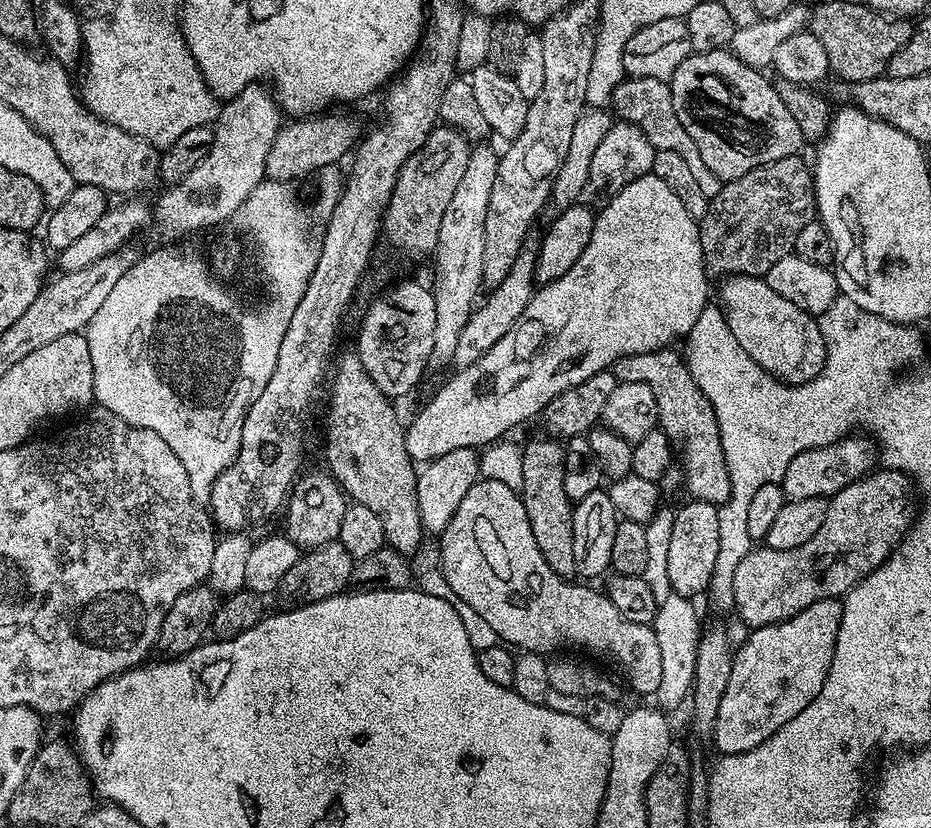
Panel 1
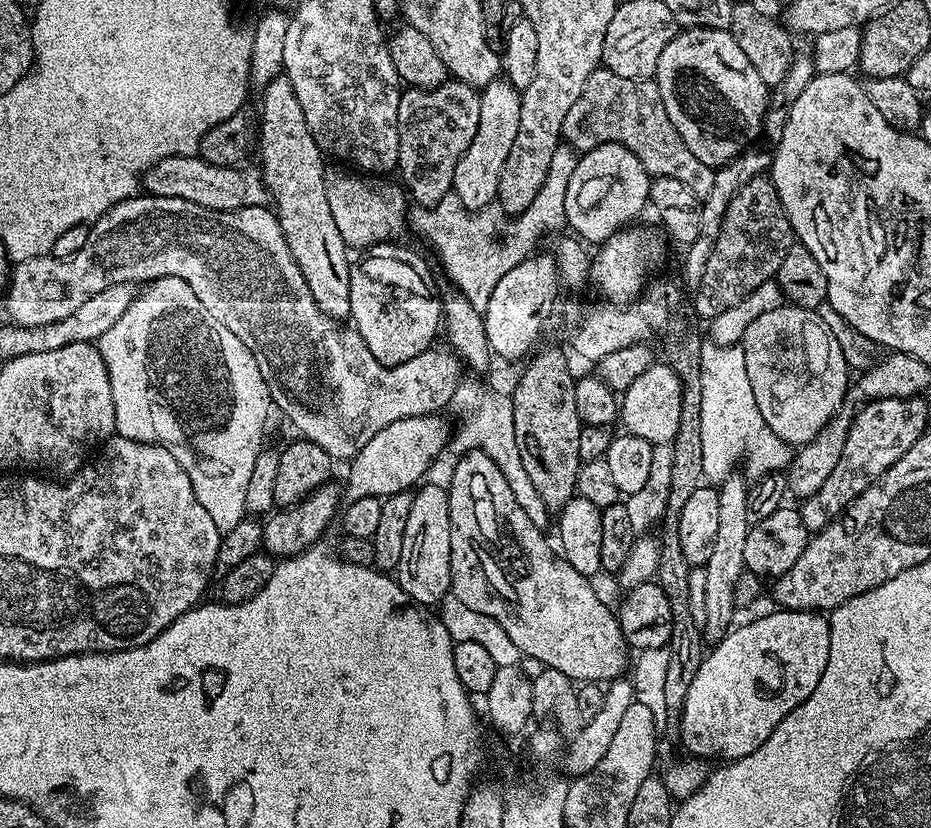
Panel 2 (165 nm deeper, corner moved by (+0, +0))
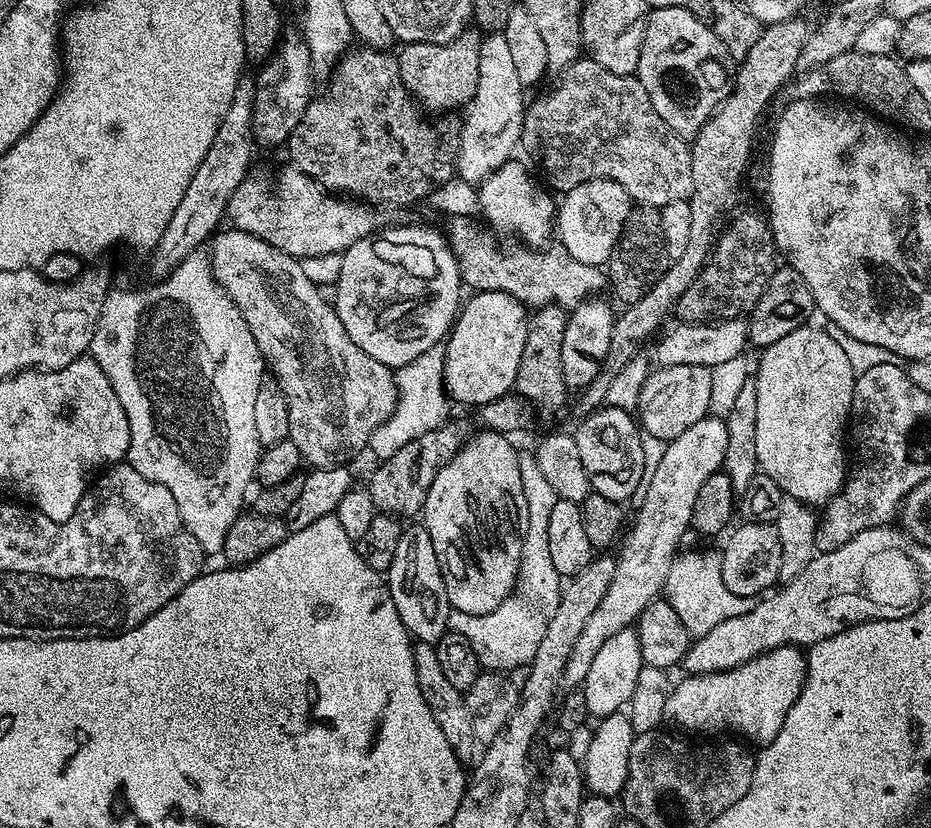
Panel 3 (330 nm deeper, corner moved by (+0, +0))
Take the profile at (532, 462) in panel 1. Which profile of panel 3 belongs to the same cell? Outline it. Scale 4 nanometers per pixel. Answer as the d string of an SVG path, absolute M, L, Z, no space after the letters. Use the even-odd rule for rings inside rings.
M551 304L535 309L528 317L526 346L522 346L522 362L518 362L518 374L514 385L515 395L523 398L533 409L552 416L570 400L570 390L562 378L562 334L566 334L568 312Z

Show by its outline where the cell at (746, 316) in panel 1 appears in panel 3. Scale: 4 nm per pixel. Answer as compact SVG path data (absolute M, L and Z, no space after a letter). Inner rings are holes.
M812 327L794 330L759 353L760 365L754 368L758 396L756 462L759 471L778 482L784 496L793 496L809 506L823 506L840 491L846 479L844 440L846 444L858 372L852 369L847 350L830 333Z

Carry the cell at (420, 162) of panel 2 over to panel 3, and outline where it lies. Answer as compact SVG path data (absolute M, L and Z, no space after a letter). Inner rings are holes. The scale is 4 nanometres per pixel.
M469 26L449 44L404 44L401 47L401 52L398 52L398 70L402 74L402 82L425 113L452 114L472 101L474 90L478 90L481 39L481 33Z

